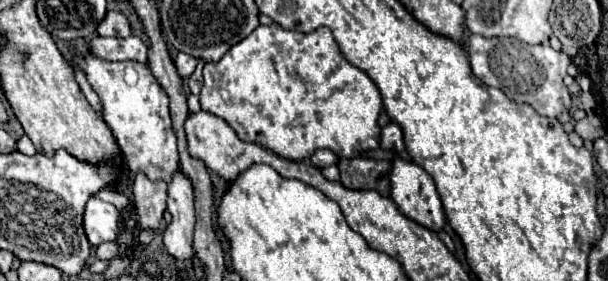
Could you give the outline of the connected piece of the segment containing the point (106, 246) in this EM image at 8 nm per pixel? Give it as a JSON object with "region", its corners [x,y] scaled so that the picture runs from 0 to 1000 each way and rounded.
{"region":[[[171,861],[158,883],[158,918],[164,925],[184,925],[197,897],[197,875],[191,861]]]}

